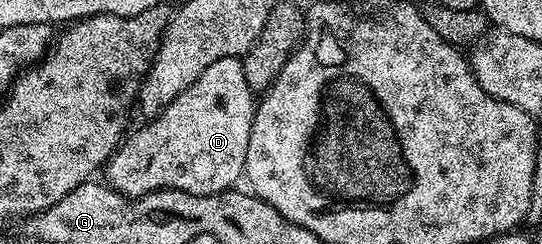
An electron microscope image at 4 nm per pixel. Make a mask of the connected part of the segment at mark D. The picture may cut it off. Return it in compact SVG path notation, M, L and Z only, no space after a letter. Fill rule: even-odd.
M238 57L217 59L217 63L213 63L213 67L205 67L205 71L201 71L201 79L197 79L197 83L193 83L185 91L181 91L181 95L177 95L177 99L173 99L173 103L169 103L155 117L143 123L147 125L141 126L132 137L130 134L120 144L105 166L105 174L107 173L107 178L105 178L106 184L110 188L115 189L116 192L122 193L124 197L141 197L158 189L176 189L177 191L192 193L193 195L213 195L214 193L228 192L232 187L238 186L235 184L241 181L241 178L244 176L245 155L249 151L249 131L253 127L256 104L256 94L249 87L249 83L245 83L245 71L243 70L242 60Z

